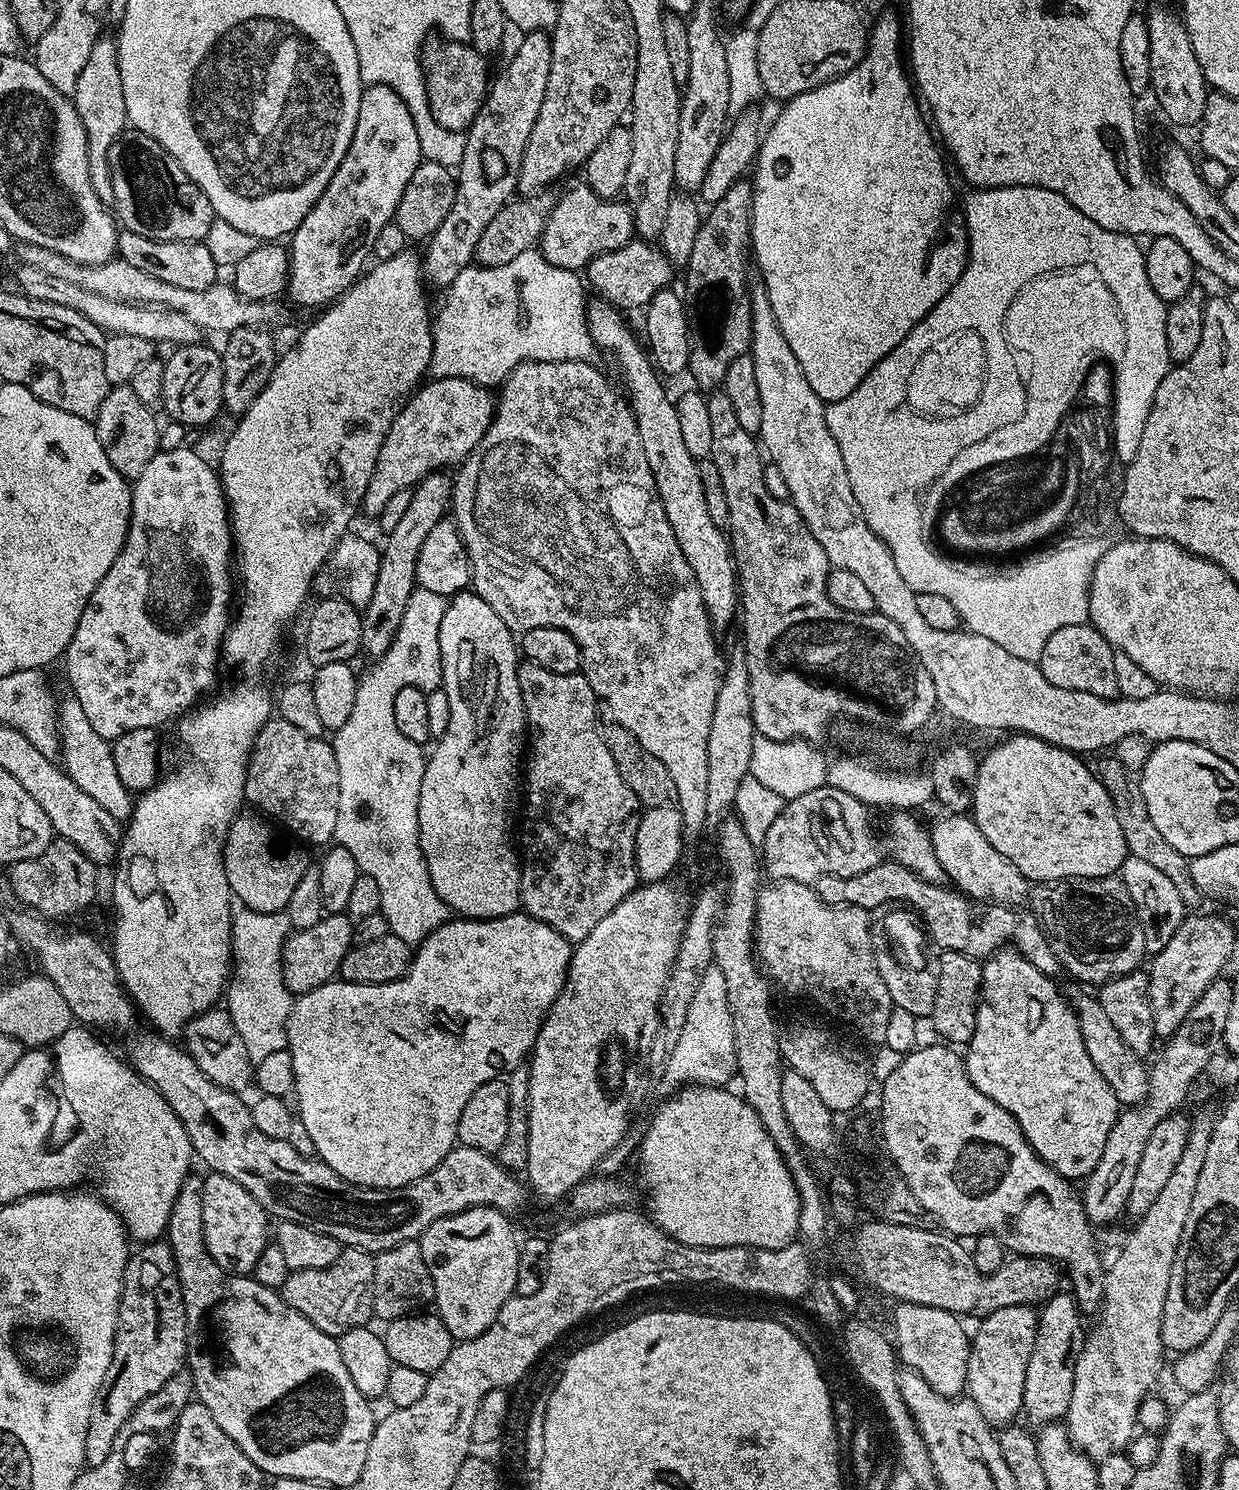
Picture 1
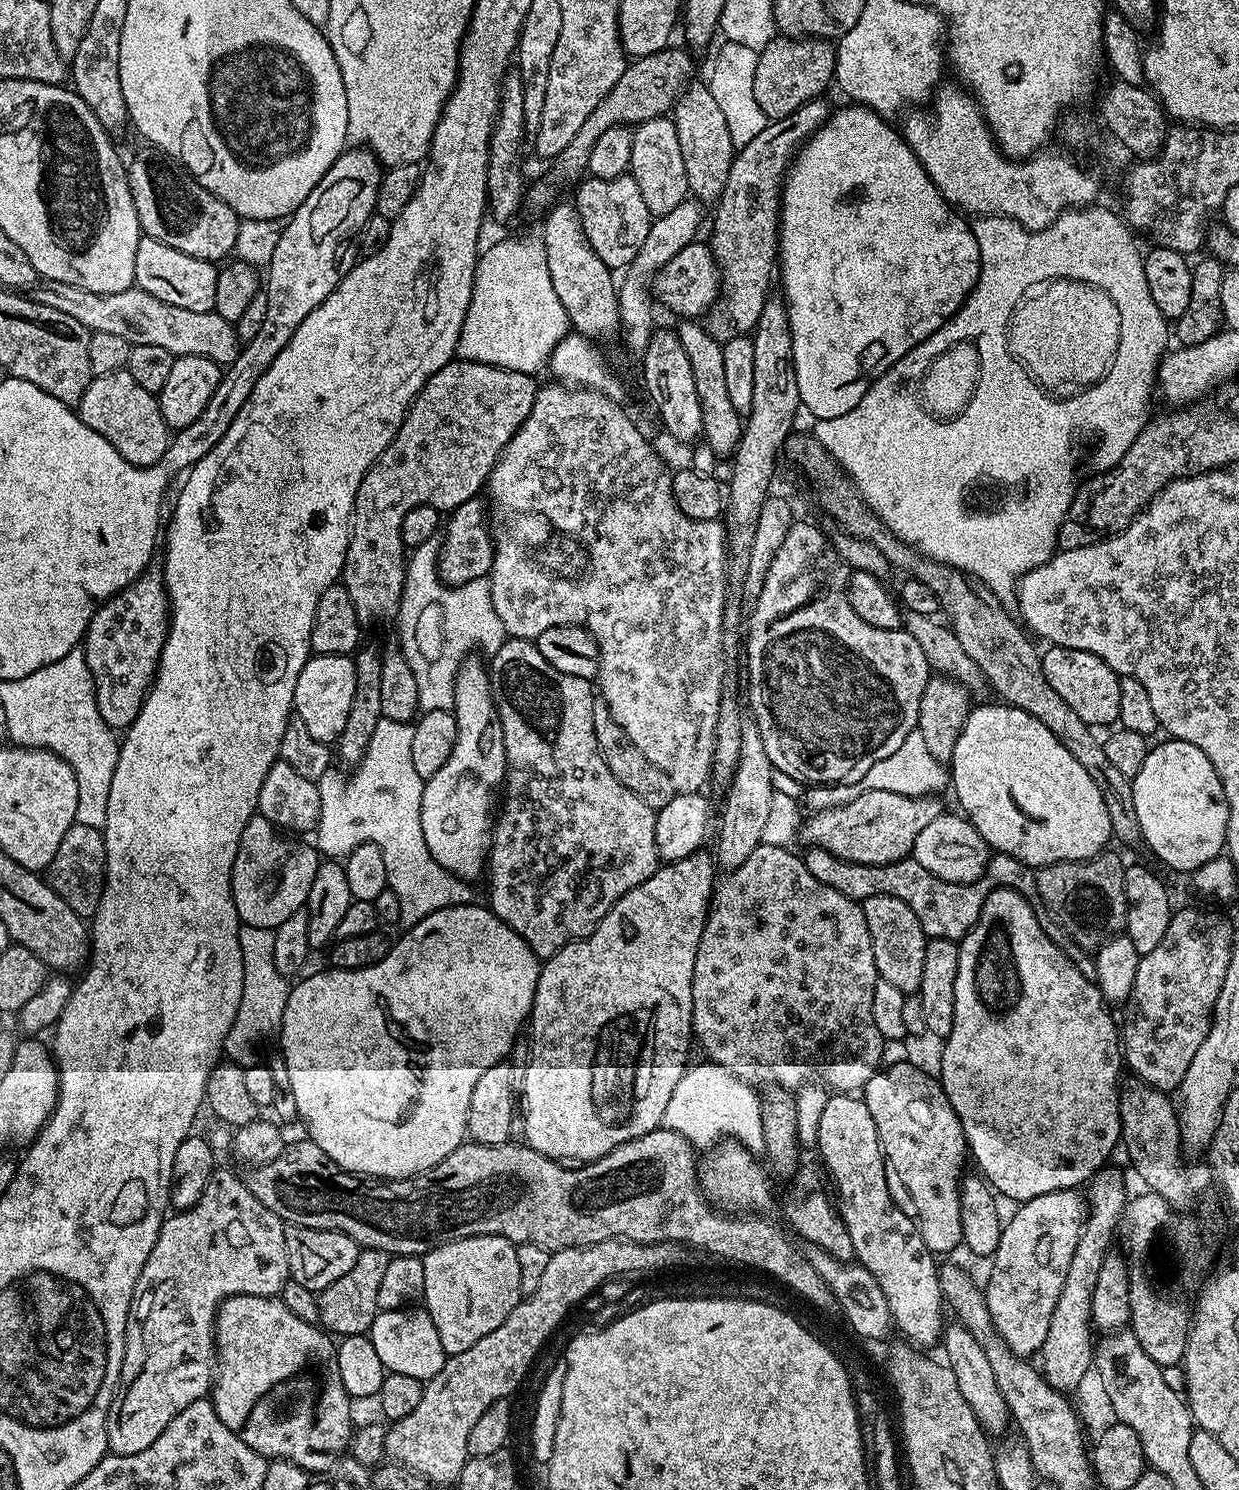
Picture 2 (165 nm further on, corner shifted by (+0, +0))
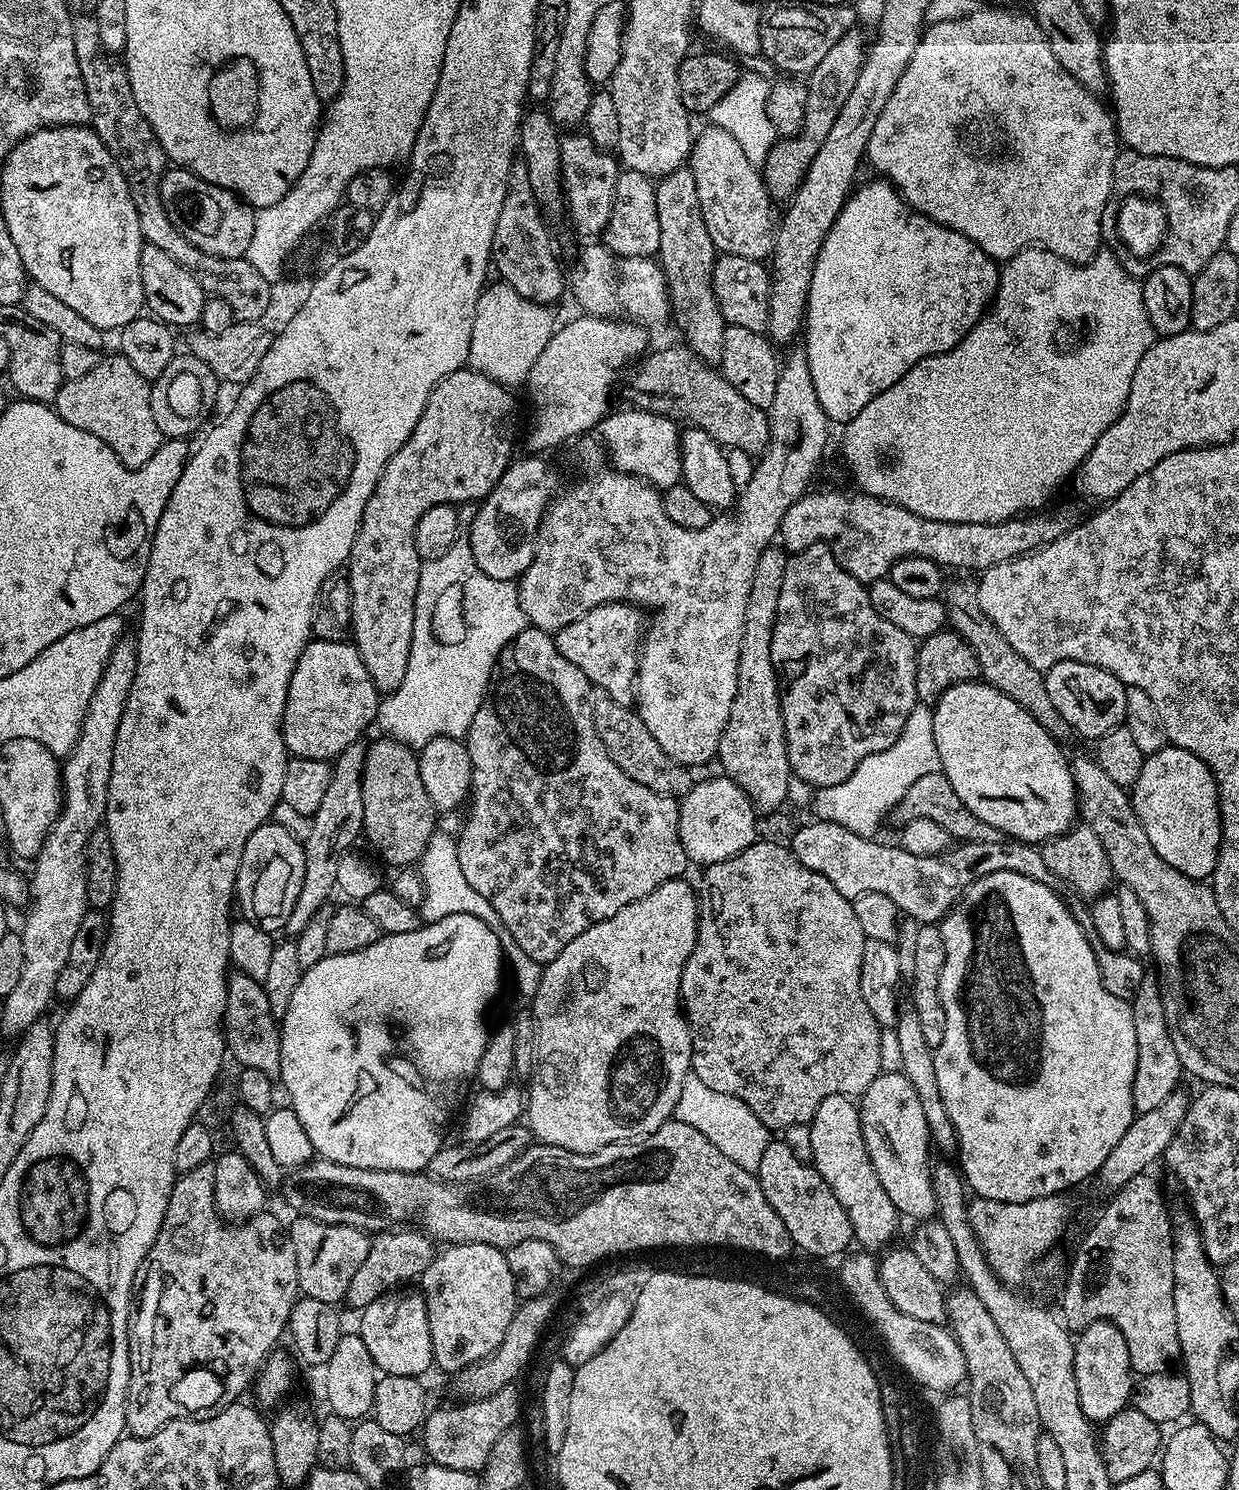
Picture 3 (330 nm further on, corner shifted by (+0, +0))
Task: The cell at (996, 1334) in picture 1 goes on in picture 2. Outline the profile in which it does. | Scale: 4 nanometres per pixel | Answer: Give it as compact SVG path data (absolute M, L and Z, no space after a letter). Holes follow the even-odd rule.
M1067 1188L1038 1194L1038 1198L1025 1200L1017 1208L1012 1217L1007 1217L998 1250L990 1257L992 1273L983 1289L1000 1343L1014 1354L1032 1358L1046 1342L1050 1318L1062 1286L1066 1286L1066 1274L1088 1216L1088 1205L1083 1191Z

